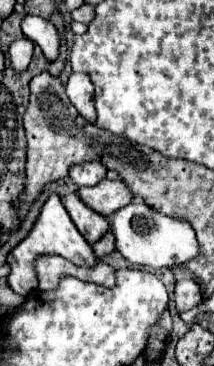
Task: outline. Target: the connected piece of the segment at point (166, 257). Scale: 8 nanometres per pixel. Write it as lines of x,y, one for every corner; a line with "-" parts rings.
142,201
128,203
126,207
114,211
108,217
110,231
116,239
116,251
120,251
130,263
144,265
144,267
176,267
188,259
192,259
198,253
198,241
196,233
192,233
192,227
184,221
176,221
172,217
164,217
162,213
148,209

